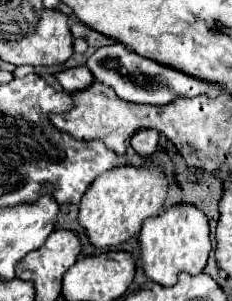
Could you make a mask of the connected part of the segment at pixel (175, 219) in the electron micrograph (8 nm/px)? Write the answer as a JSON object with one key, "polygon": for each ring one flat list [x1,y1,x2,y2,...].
{"polygon":[[179,203,161,211,157,217,151,217,143,223,139,233,139,249,145,275,155,283,175,285,181,271,187,271,191,275,201,273,207,265,207,257,211,251,209,223,205,213,201,213,195,205,187,203]]}

